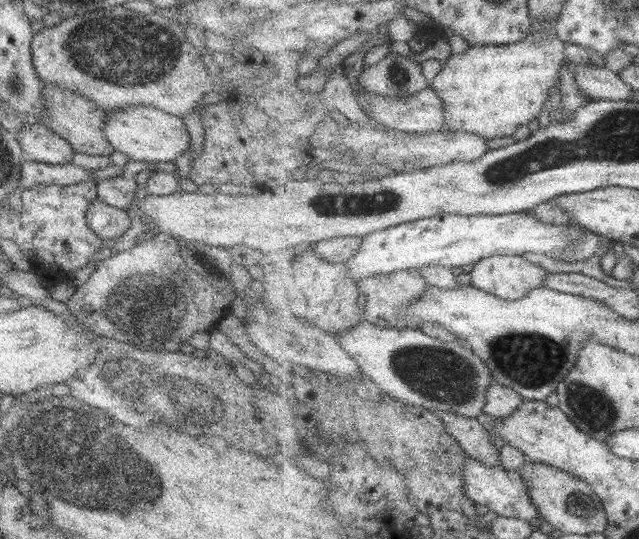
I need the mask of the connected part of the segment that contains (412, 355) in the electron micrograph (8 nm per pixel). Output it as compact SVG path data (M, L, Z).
M367 320L344 333L335 332L335 336L341 336L337 340L359 363L363 374L396 400L467 418L484 413L487 388L495 379L487 363L469 346L442 342L417 328L383 328Z

